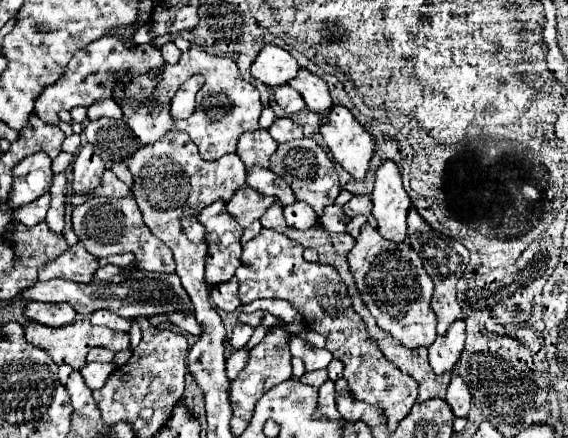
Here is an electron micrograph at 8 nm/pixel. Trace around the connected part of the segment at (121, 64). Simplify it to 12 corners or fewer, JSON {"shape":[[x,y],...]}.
{"shape":[[112,36],[78,50],[34,104],[58,126],[62,112],[114,98],[120,74],[160,76],[152,44]]}

